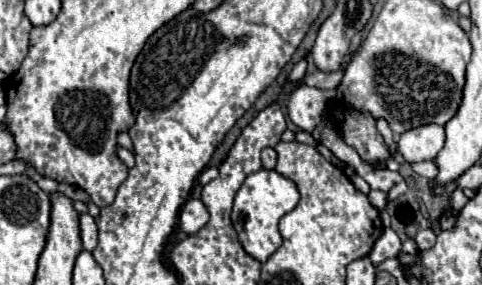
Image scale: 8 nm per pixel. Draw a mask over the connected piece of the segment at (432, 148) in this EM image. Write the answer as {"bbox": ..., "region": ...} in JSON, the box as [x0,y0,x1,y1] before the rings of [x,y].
{"bbox":[399,124,445,162],"region":[[[427,124],[413,130],[407,130],[399,138],[399,154],[405,162],[423,162],[433,160],[445,144],[445,130],[439,124]]]}

